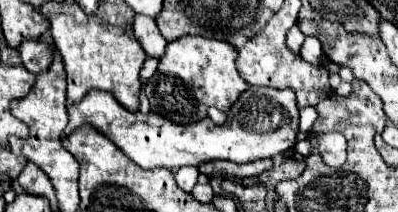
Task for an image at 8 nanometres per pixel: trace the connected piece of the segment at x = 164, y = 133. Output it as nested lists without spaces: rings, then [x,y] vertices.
[[[250,87],[238,101],[230,107],[228,119],[224,125],[214,125],[212,119],[202,119],[194,125],[172,125],[172,121],[150,113],[130,113],[110,93],[92,91],[78,105],[68,107],[70,121],[66,125],[66,135],[70,135],[80,125],[92,125],[104,133],[112,143],[116,143],[134,163],[142,169],[180,169],[184,165],[200,167],[208,161],[234,161],[234,163],[252,163],[258,159],[272,159],[278,153],[286,153],[296,145],[300,133],[300,113],[298,113],[296,95],[292,89],[274,89],[274,87]]]

